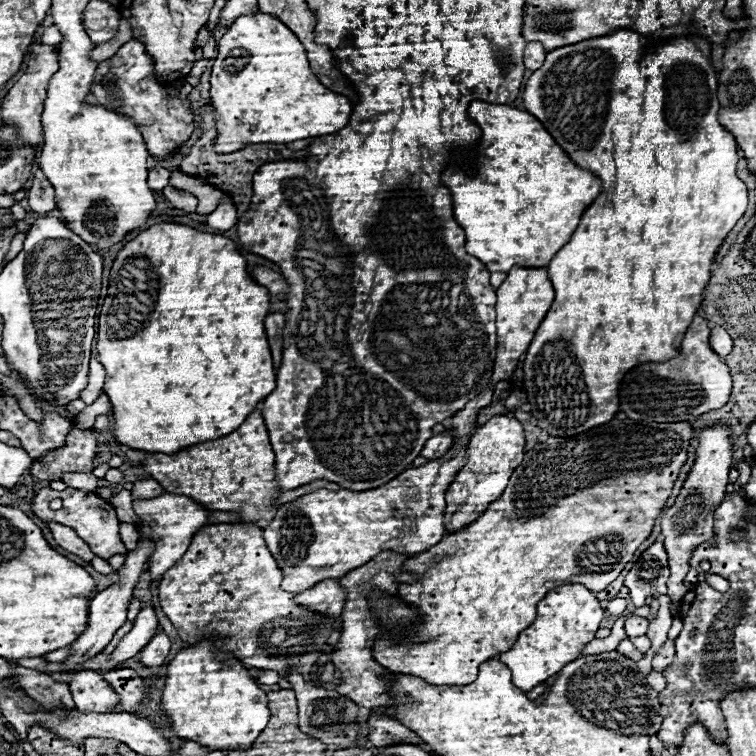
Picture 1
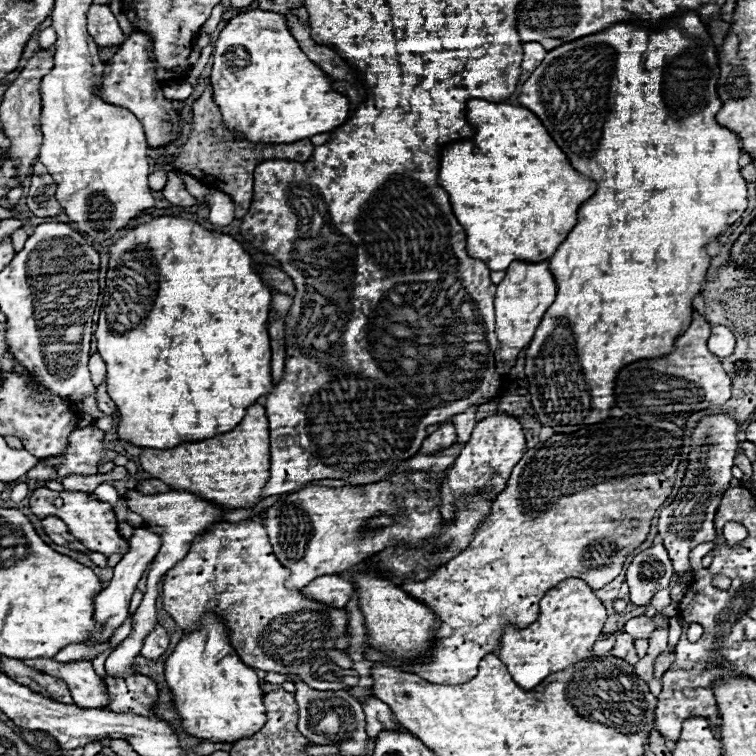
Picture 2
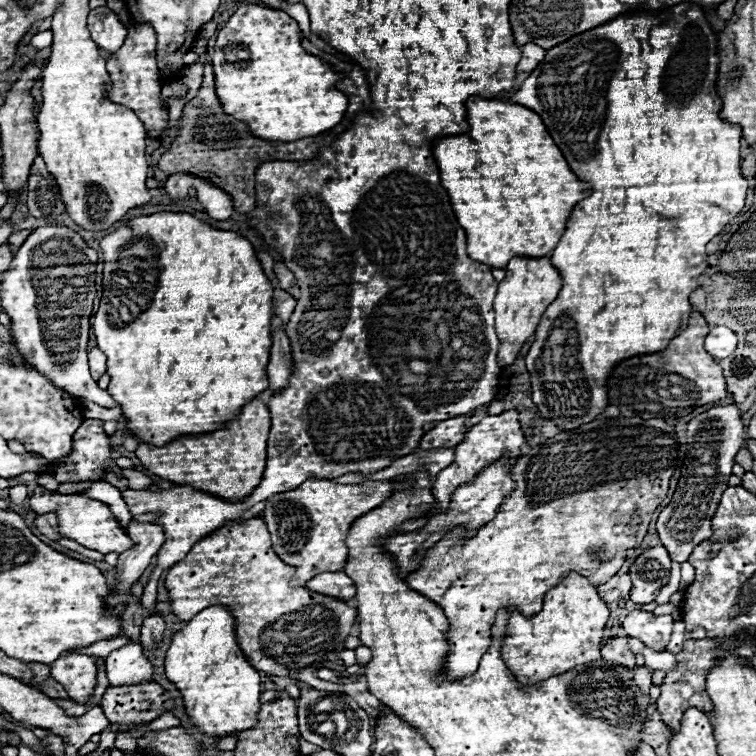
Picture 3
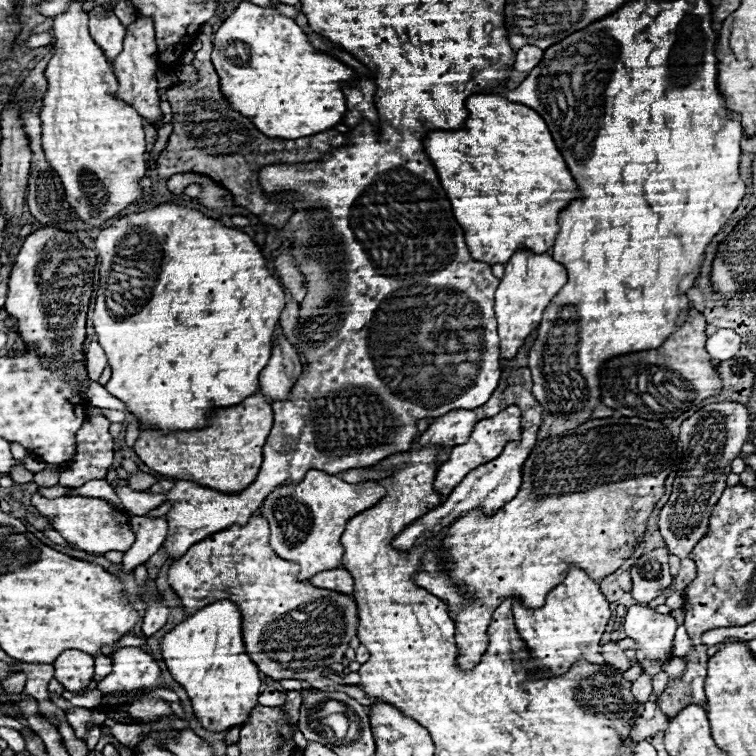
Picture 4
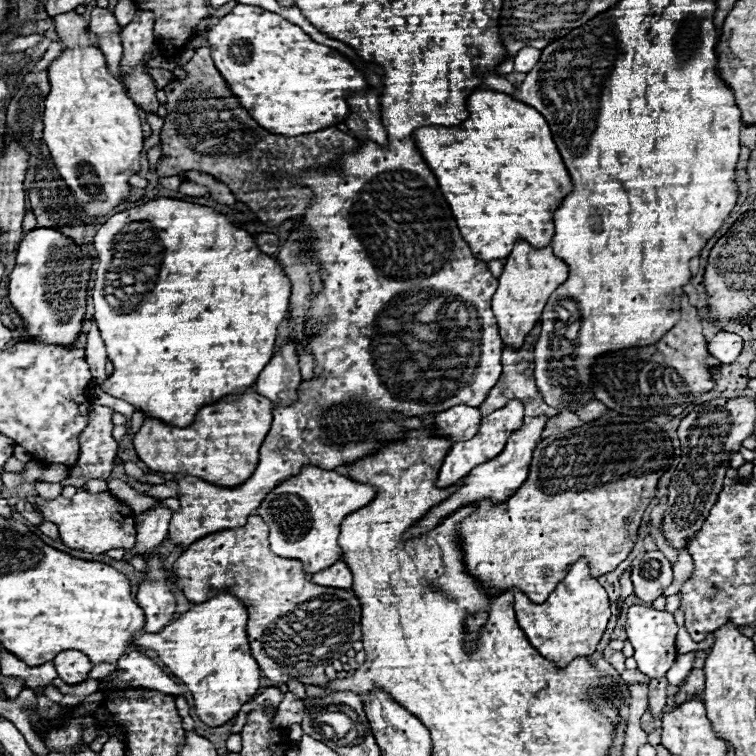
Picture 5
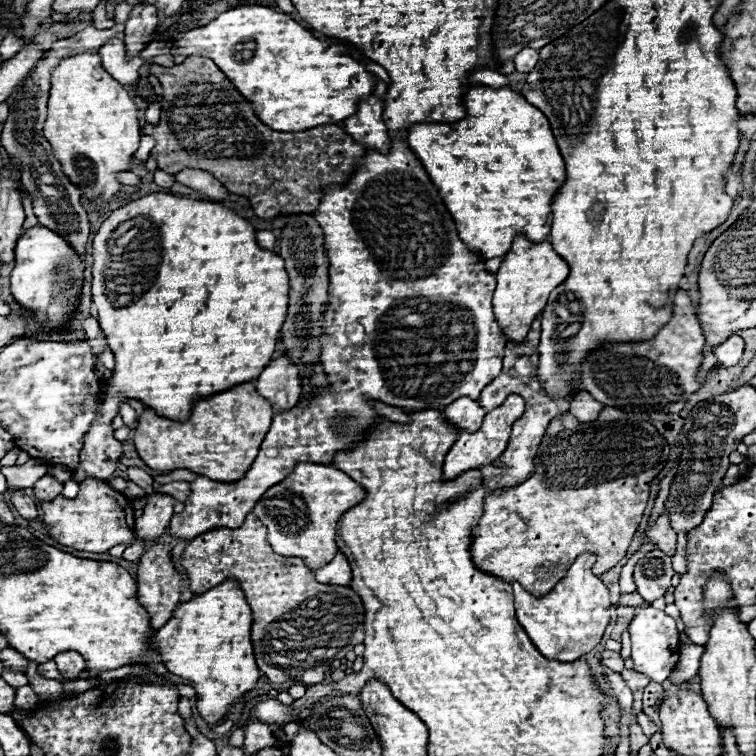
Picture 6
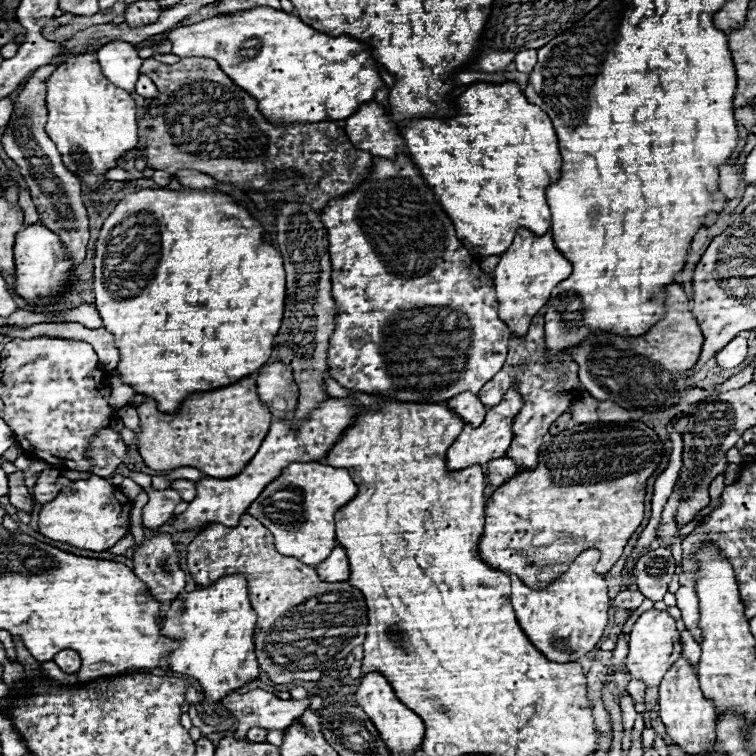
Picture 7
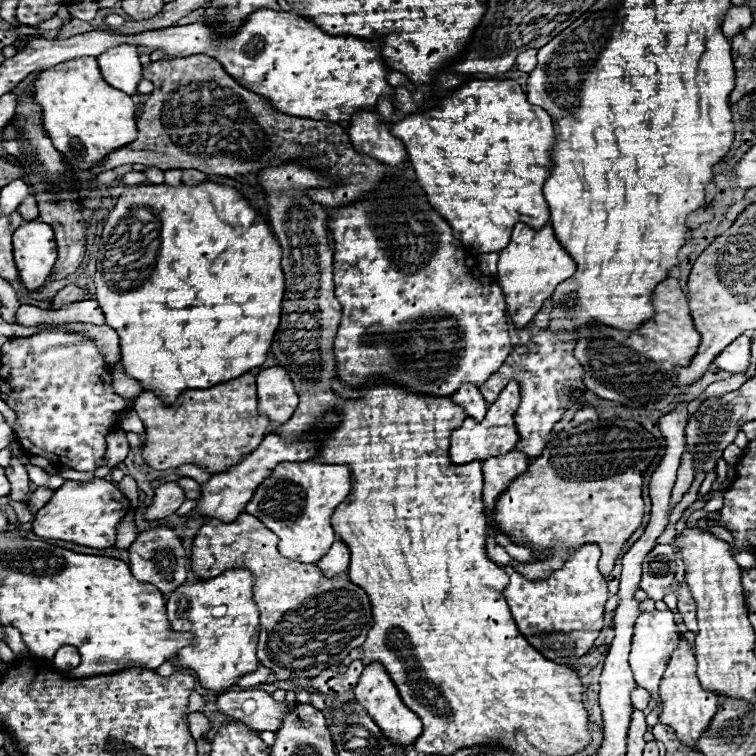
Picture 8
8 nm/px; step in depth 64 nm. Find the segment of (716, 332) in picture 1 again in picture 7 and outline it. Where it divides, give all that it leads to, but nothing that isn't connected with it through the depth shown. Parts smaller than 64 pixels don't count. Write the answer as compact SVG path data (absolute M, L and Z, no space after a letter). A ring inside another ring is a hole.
M736 336L716 354L716 362L720 368L738 368L746 360L746 354L748 354L748 340Z

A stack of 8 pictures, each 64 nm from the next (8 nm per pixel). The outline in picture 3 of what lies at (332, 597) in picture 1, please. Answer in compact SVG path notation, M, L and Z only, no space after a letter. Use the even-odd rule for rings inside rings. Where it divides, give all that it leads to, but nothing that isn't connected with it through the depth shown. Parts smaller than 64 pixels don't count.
M342 570L340 572L322 572L322 574L314 576L312 580L308 580L306 588L312 592L340 598L340 600L350 600L356 594L356 586L354 586L352 578L346 576Z

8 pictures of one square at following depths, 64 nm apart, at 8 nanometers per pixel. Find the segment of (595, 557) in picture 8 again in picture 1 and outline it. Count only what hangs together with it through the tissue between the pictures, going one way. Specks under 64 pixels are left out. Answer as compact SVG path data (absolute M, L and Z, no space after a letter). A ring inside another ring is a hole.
M582 584L556 586L538 604L538 618L534 620L534 624L520 632L512 648L502 652L498 658L512 670L514 684L520 690L528 692L548 676L560 672L570 660L576 660L586 644L594 640L602 618L604 610L594 592L590 592Z

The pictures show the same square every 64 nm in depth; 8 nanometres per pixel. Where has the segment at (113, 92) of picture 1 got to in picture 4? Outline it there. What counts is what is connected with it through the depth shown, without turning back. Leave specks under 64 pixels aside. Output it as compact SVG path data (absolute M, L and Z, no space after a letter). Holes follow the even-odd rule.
M138 18L130 26L126 26L126 36L124 36L124 50L116 56L112 62L114 74L118 78L120 90L118 98L128 102L138 110L140 116L144 116L150 124L162 118L160 110L160 98L158 98L158 84L156 84L156 68L158 68L158 56L156 56L156 40L154 40L154 24L152 18Z

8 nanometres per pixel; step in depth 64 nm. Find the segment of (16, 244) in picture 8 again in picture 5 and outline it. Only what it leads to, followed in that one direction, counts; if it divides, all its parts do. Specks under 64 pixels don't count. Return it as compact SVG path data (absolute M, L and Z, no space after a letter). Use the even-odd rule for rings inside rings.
M34 228L24 234L20 246L18 246L18 258L12 274L10 274L10 304L16 308L16 312L22 316L30 336L38 336L44 344L58 344L58 346L70 346L76 336L80 334L80 324L86 310L86 290L90 280L90 268L92 258L88 252L84 254L80 246L74 244L74 240L66 238L64 234L52 230L52 228Z

